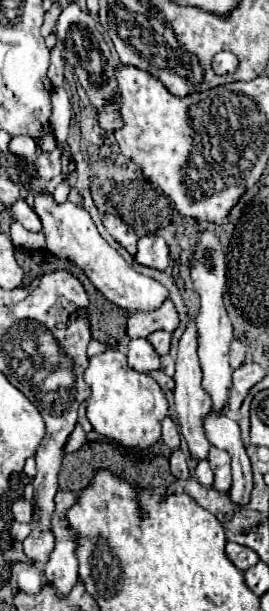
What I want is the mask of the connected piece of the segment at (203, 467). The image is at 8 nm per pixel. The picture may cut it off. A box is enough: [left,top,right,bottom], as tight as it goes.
[196,459,214,485]

